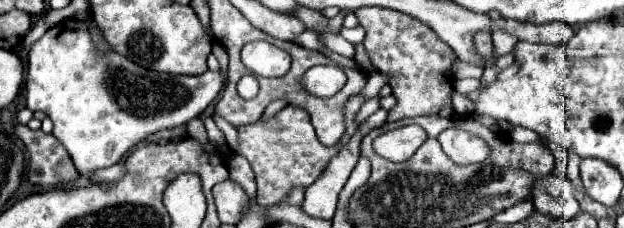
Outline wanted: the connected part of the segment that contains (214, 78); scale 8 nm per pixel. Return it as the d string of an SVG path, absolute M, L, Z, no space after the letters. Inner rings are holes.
M68 18L36 40L28 52L28 76L26 76L26 106L30 110L46 112L54 122L54 136L68 150L78 172L88 176L88 172L118 164L138 142L148 134L164 128L180 128L188 120L200 116L220 94L224 86L222 72L204 72L202 76L170 76L160 72L150 72L112 50L106 56L98 54L94 42L90 40L88 26L76 18Z

